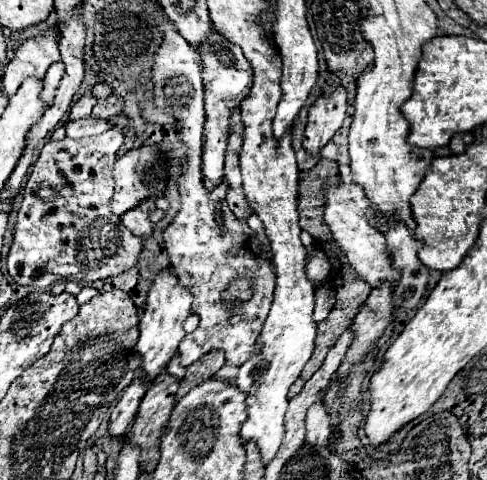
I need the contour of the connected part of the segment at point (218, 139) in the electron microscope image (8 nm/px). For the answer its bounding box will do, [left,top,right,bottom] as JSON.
[199,32,253,192]

